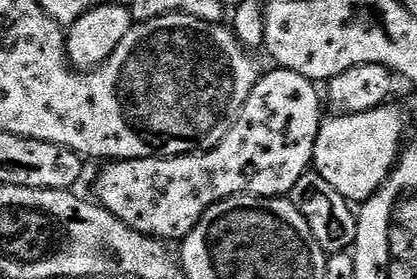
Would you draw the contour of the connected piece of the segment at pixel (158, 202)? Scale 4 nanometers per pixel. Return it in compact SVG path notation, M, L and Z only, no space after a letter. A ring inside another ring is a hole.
M274 66L271 69L267 76L266 73L259 75L252 94L248 94L248 102L244 102L244 110L240 110L232 130L220 138L216 147L189 156L153 156L107 163L94 184L98 191L97 203L140 234L163 242L181 242L213 204L229 196L289 197L292 186L300 182L305 172L311 171L314 163L316 138L324 119L324 100L318 97L319 85L315 81L287 68Z

